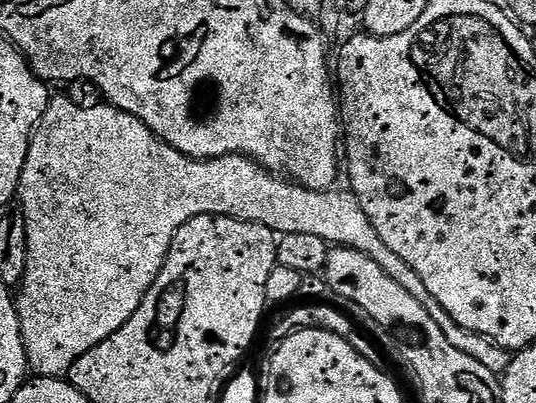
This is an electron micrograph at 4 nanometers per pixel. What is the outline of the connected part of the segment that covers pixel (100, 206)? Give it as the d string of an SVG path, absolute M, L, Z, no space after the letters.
M52 97L48 101L45 116L39 121L39 125L36 126L35 132L31 136L31 147L25 160L25 168L21 172L17 202L25 216L29 260L25 268L25 276L17 290L17 305L19 307L21 336L27 353L27 365L36 375L45 378L63 378L70 375L77 359L85 356L85 352L97 348L97 344L109 340L109 336L113 336L113 332L120 330L133 316L133 312L137 312L137 308L141 308L149 288L153 288L153 284L162 272L165 260L169 256L169 248L173 244L175 233L185 224L189 224L189 220L202 214L216 214L226 218L236 218L242 222L256 222L262 226L268 226L279 236L293 232L302 232L304 236L321 236L321 240L325 240L332 247L350 248L369 256L389 276L393 276L393 280L397 280L397 284L401 284L401 288L405 288L405 292L409 292L413 296L413 300L420 302L429 312L429 316L433 316L433 320L437 320L437 328L441 328L441 332L445 332L445 336L449 339L449 344L453 344L453 348L461 348L461 352L465 352L465 356L473 356L473 360L477 360L477 364L485 364L485 368L489 368L489 372L501 376L507 371L512 355L501 349L493 340L489 340L477 332L469 332L465 328L461 328L461 324L457 324L457 320L453 320L453 316L449 316L449 312L445 312L445 308L441 308L441 304L437 304L437 300L433 300L433 292L429 292L429 288L425 288L421 276L417 276L417 272L413 272L413 268L409 268L409 264L405 264L405 260L401 260L401 256L397 256L397 252L393 252L393 248L389 248L385 244L385 240L381 240L377 228L373 228L369 216L365 216L365 208L361 208L361 204L355 199L354 194L350 192L342 194L339 188L310 190L304 186L298 186L296 182L272 174L271 171L266 170L251 158L246 158L244 154L230 154L224 158L205 158L202 160L191 158L188 154L177 152L177 148L173 148L167 142L162 142L144 122L137 120L137 116L119 110L110 104L102 105L78 106L71 98Z

